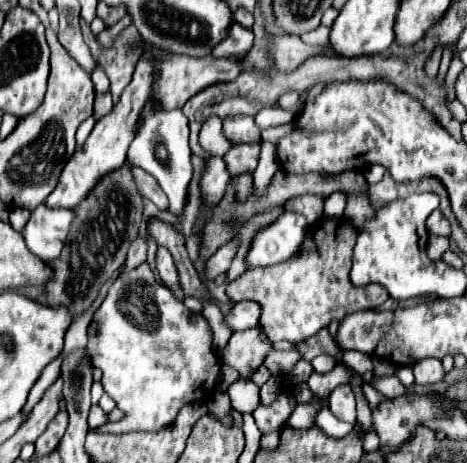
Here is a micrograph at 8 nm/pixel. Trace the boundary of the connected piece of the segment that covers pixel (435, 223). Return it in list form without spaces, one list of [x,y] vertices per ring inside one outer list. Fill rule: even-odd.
[[[439,208],[435,209],[426,221],[427,231],[430,235],[449,236],[450,223],[442,216]]]

